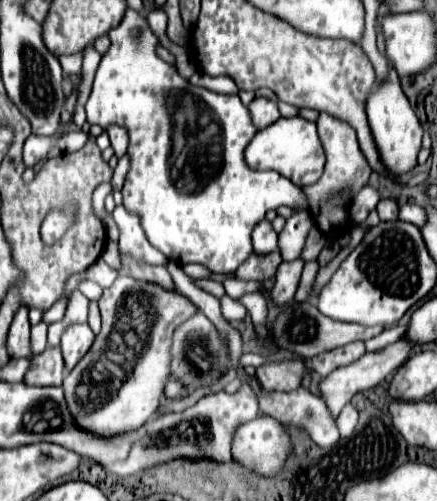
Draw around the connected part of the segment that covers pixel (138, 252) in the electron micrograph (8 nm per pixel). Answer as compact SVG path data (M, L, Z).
M117 206L113 210L113 218L121 230L119 250L123 256L129 256L145 264L165 264L167 262L167 258L161 256L161 252L149 244L137 216L125 212L125 206Z

